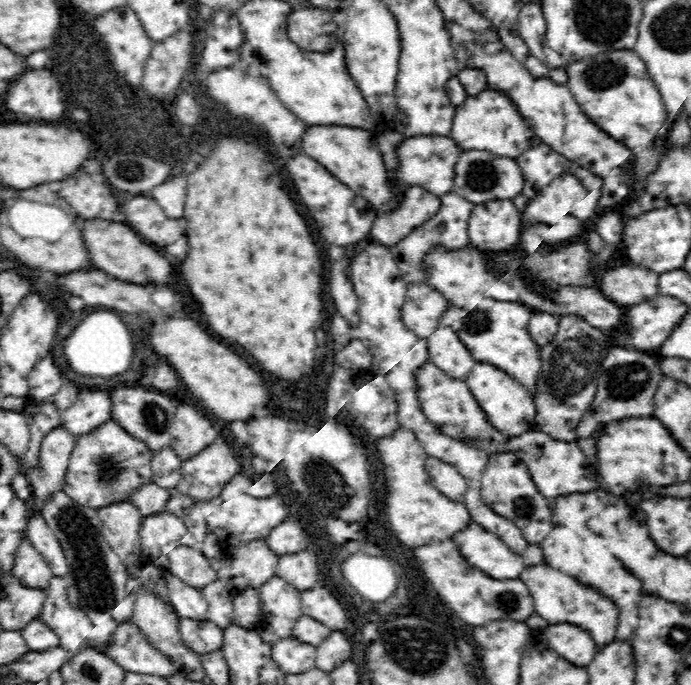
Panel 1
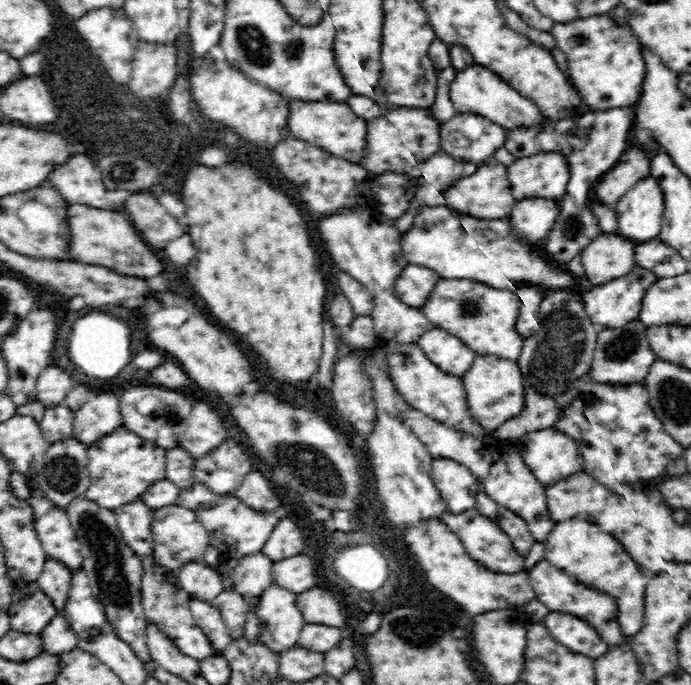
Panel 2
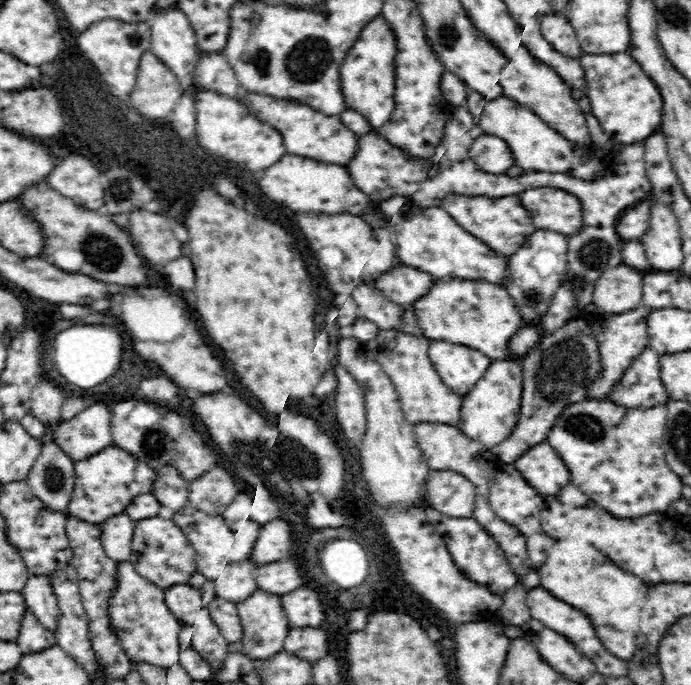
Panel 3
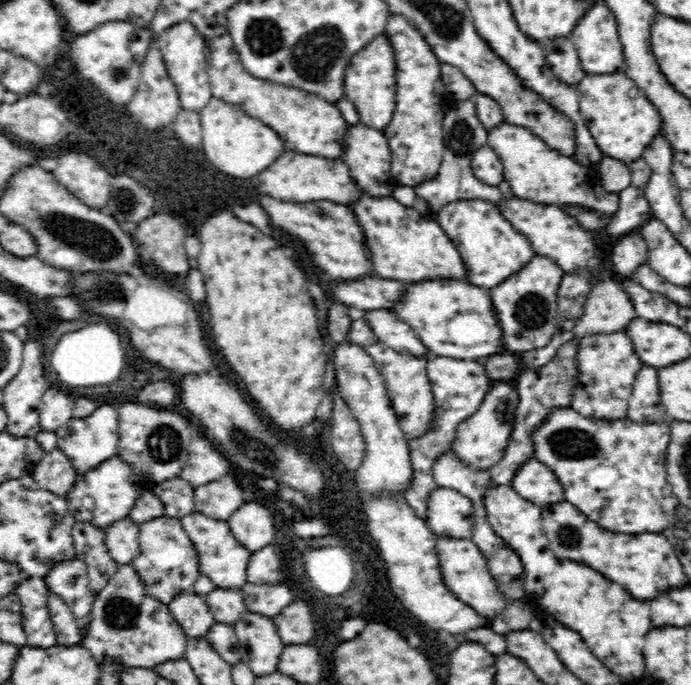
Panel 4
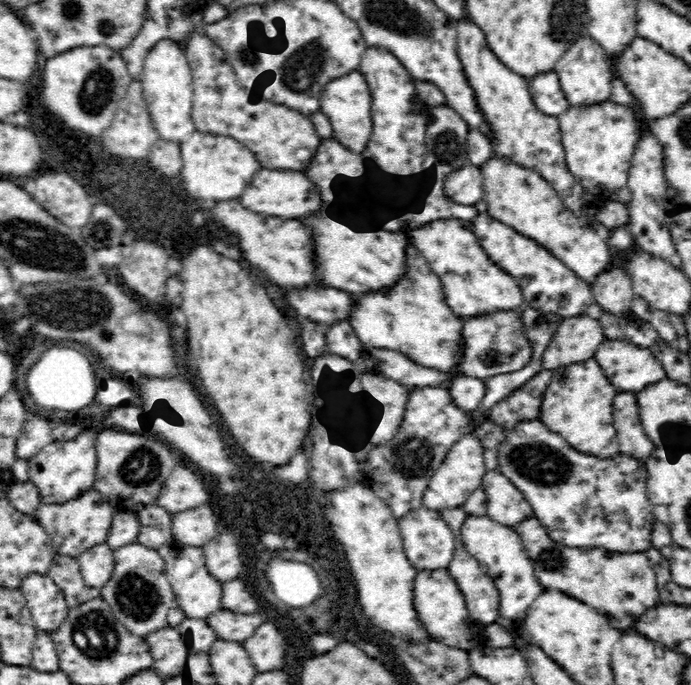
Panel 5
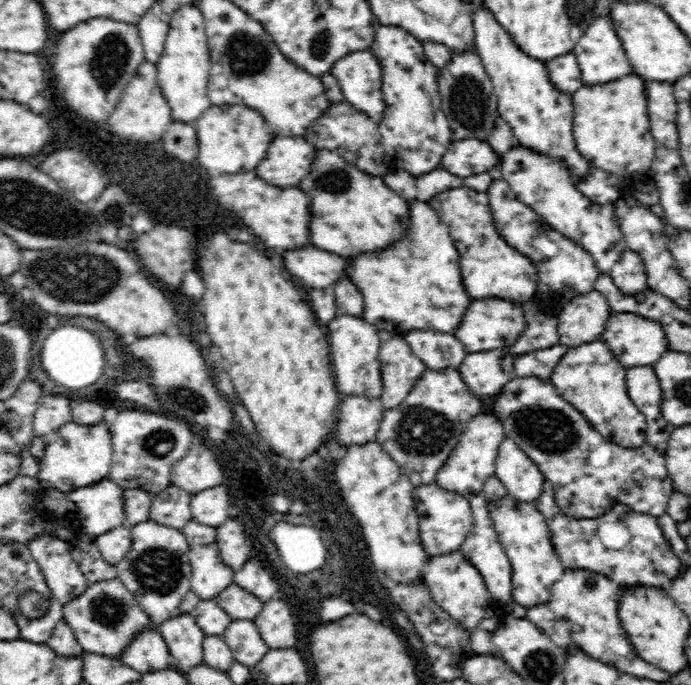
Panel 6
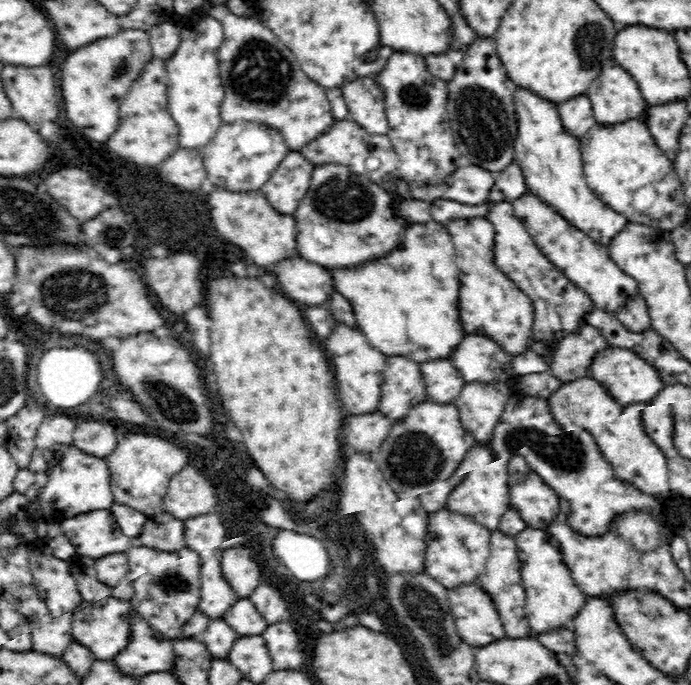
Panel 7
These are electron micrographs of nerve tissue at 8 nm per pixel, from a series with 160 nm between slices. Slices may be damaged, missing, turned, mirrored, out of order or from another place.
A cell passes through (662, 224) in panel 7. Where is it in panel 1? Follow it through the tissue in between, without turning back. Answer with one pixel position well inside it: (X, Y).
(614, 89)

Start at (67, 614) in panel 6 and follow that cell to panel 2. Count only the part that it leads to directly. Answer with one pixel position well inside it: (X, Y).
(163, 602)

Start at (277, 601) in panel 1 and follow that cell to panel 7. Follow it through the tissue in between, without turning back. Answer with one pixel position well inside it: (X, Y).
(250, 655)

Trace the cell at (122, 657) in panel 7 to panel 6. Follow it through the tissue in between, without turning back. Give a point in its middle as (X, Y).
(149, 653)

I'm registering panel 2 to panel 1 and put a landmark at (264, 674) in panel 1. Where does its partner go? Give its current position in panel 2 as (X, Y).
(274, 675)

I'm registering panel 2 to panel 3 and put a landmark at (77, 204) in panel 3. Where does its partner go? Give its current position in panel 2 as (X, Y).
(75, 198)

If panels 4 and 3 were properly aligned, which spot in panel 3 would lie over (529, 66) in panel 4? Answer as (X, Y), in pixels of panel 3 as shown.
(532, 51)

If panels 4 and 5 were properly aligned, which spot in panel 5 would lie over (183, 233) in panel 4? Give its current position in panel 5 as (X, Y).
(164, 253)

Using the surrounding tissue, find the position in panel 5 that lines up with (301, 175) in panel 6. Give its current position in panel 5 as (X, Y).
(284, 203)

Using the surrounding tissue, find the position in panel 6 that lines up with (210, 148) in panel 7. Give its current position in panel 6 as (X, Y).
(200, 129)

